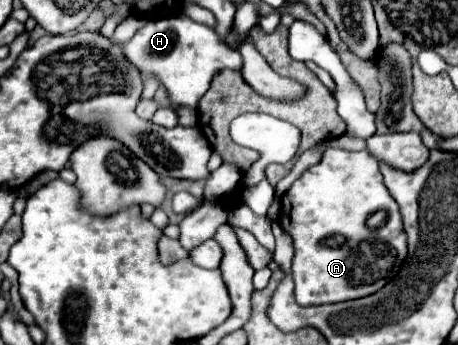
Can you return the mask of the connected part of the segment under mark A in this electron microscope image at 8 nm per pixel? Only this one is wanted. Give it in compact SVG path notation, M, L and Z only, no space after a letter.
M328 147L322 155L322 161L318 165L306 169L302 173L302 177L286 191L286 195L282 195L282 211L278 215L278 221L294 239L294 259L292 259L292 275L294 275L294 285L296 285L294 299L301 306L338 303L372 295L378 289L382 289L398 273L402 261L406 259L406 233L402 231L402 219L398 213L398 205L392 197L388 199L388 191L382 181L382 173L378 169L378 161L368 151L348 151L348 149L340 149L340 147Z

